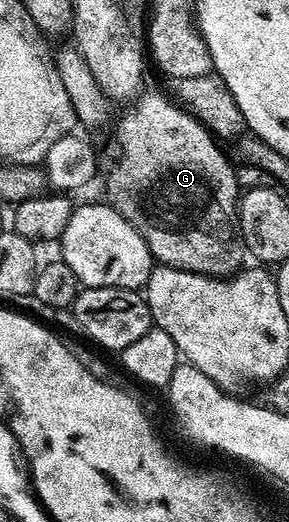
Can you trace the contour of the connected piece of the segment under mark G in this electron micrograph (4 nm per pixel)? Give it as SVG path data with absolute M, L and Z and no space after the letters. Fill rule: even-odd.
M145 96L119 124L123 161L107 180L106 199L145 238L160 265L230 278L245 264L237 215L241 180L236 165L215 145L216 137L174 99Z

